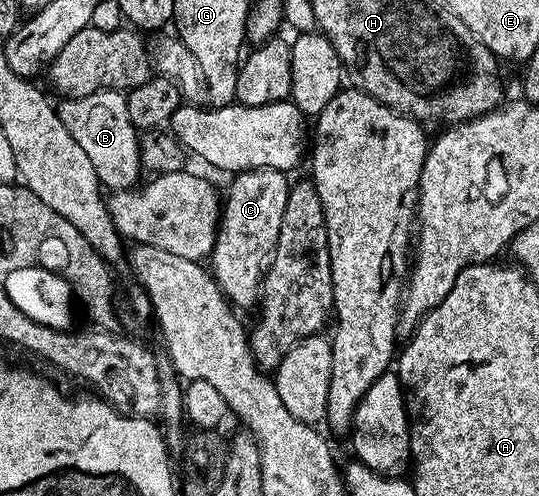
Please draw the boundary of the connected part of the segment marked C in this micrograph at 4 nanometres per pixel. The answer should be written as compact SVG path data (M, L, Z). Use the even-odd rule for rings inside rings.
M246 169L232 178L229 194L224 194L223 208L219 214L217 238L211 254L211 274L218 288L238 310L249 309L258 304L261 296L261 280L265 278L265 270L271 267L273 256L277 250L279 231L285 214L285 204L289 198L291 181L280 169Z

